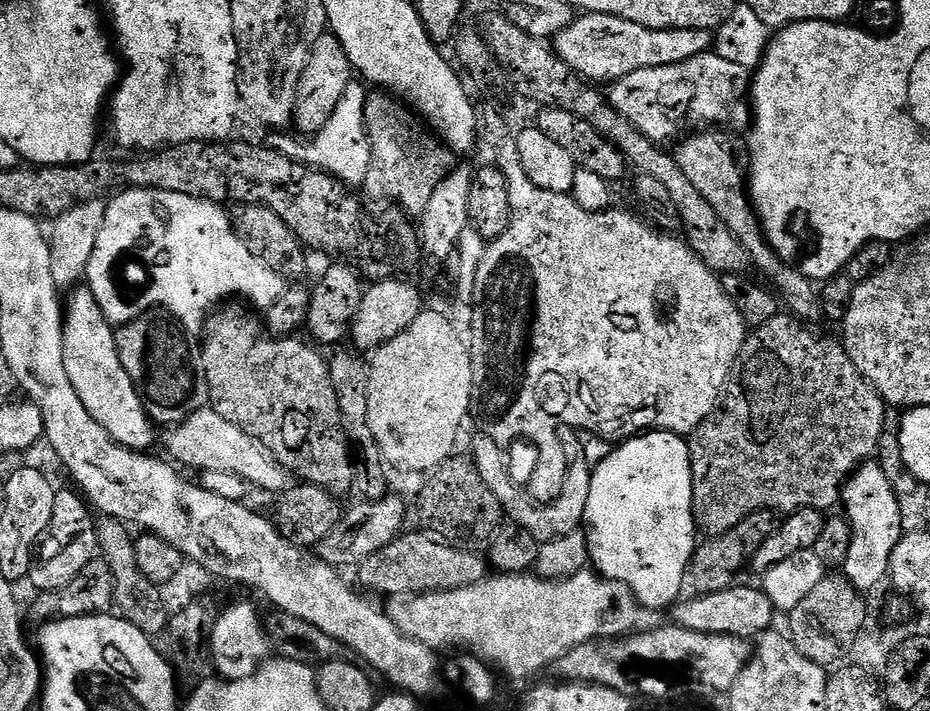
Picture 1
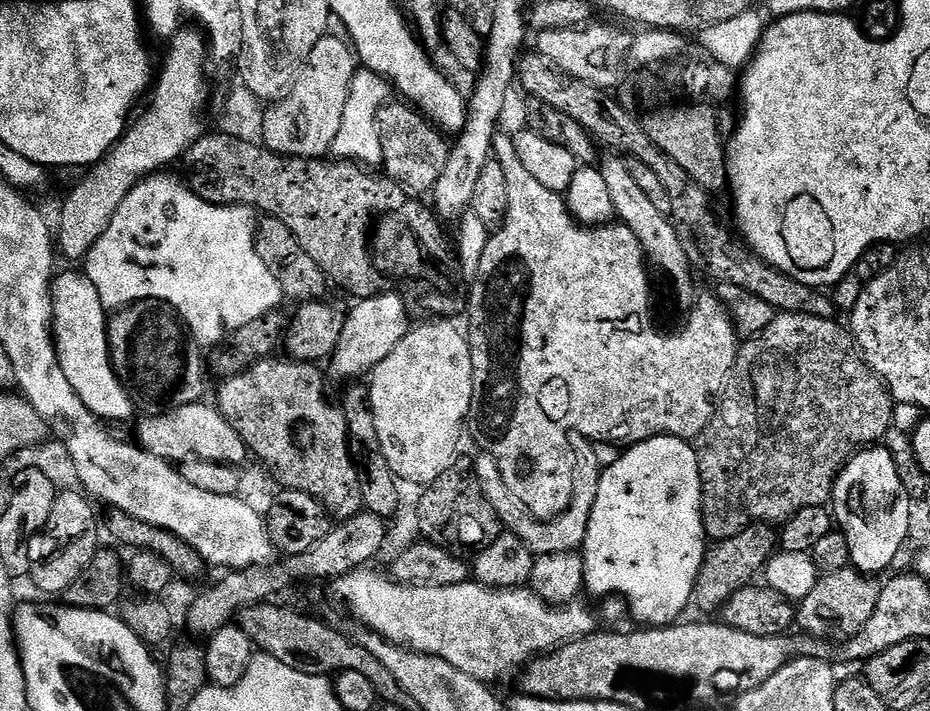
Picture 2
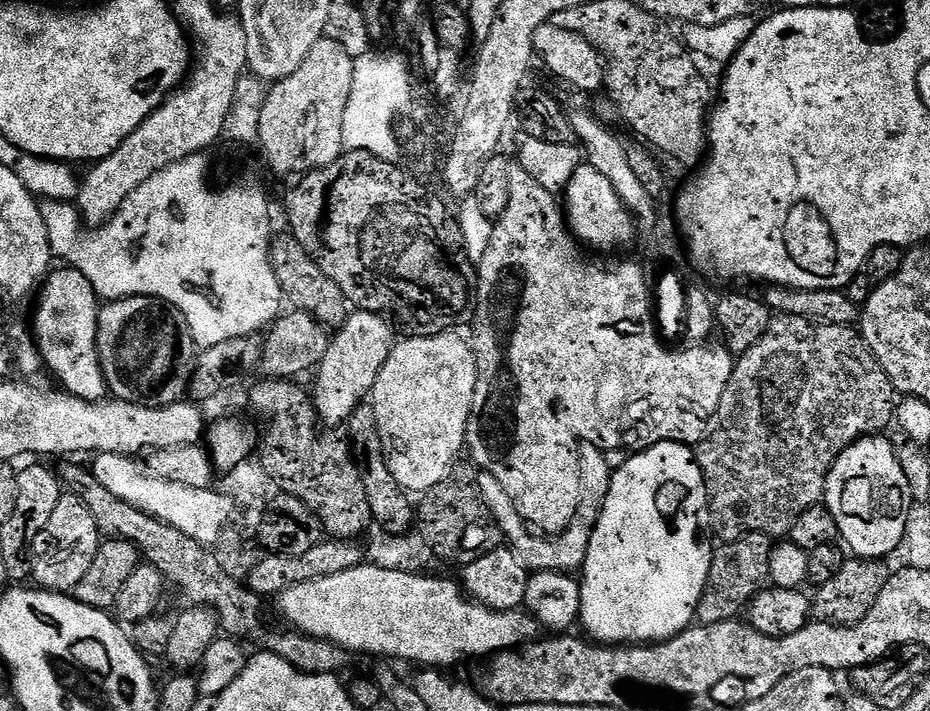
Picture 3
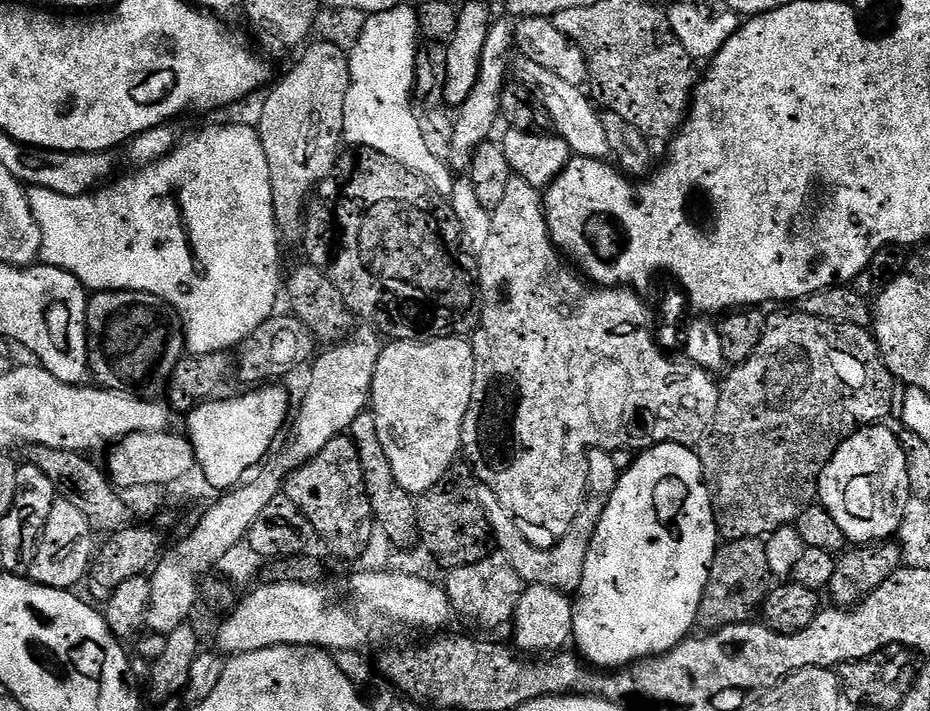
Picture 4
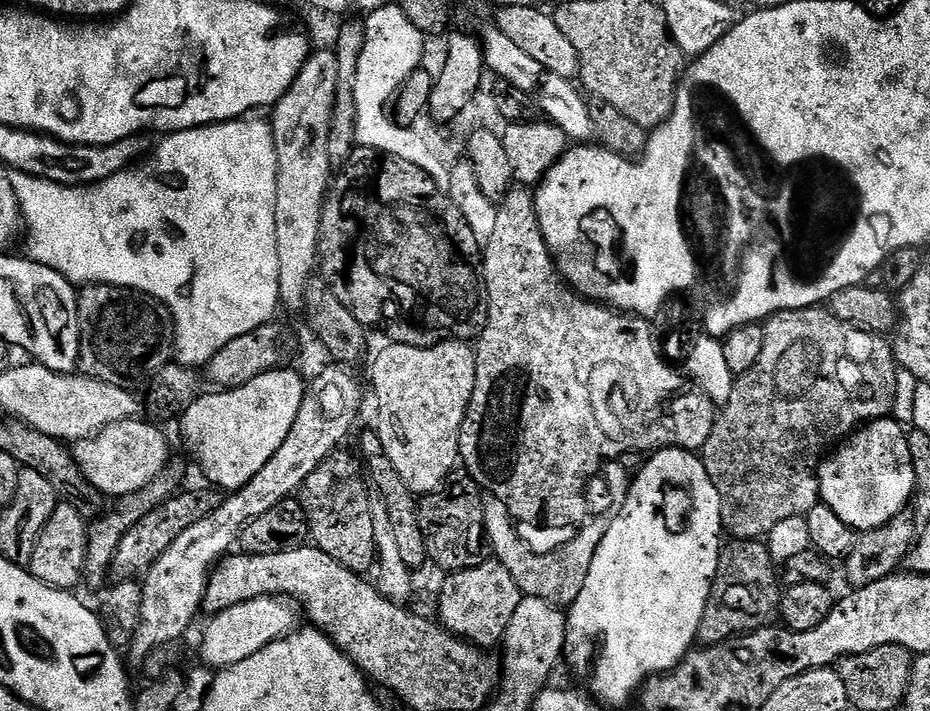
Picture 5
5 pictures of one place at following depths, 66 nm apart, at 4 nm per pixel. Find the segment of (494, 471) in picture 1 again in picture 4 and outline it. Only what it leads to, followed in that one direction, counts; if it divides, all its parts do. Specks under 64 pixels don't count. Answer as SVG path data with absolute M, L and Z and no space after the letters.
M591 448L588 451L588 491L587 499L580 508L578 518L570 526L570 530L557 539L556 544L550 549L539 549L531 545L518 530L516 515L490 490L490 486L478 483L478 502L486 510L488 525L492 527L492 538L495 547L503 552L504 557L514 566L525 585L537 584L550 586L560 592L575 593L582 582L582 570L586 566L586 554L590 550L590 542L594 538L594 530L598 526L604 507L608 505L610 494L616 488L616 481L620 478L620 471L614 466L614 455L604 448Z

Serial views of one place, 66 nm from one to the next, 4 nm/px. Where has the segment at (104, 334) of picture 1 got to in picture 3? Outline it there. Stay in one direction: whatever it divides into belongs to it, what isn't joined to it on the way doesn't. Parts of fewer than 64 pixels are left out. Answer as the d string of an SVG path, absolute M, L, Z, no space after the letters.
M64 266L61 272L53 271L39 289L40 301L36 304L34 339L40 349L45 369L49 368L60 379L59 387L83 400L105 399L106 385L96 345L98 297L94 286L77 268Z

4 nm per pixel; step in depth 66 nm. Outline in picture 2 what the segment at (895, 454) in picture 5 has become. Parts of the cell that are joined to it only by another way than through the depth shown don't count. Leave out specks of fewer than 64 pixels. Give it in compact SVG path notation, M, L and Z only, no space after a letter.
M869 446L856 453L838 474L832 487L830 511L850 546L851 567L865 574L881 574L892 568L894 558L909 543L910 512L914 500L908 496L894 458L884 446Z

